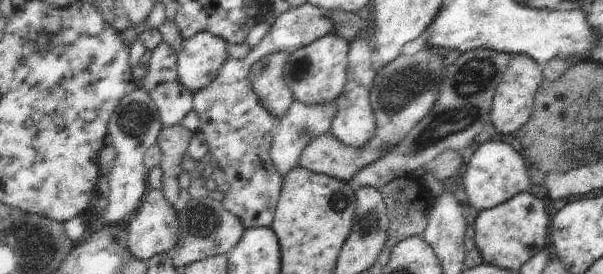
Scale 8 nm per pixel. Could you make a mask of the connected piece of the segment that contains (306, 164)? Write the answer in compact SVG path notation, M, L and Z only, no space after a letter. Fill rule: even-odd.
M427 46L415 55L402 53L394 61L382 67L375 75L371 87L371 108L377 123L377 131L372 139L361 148L355 148L344 145L331 135L331 131L327 131L325 135L319 135L316 139L311 139L309 145L305 145L305 150L299 159L299 166L349 184L357 171L379 161L383 155L391 153L437 103L439 85L443 83L445 71L447 71L443 60L448 53L448 49Z

